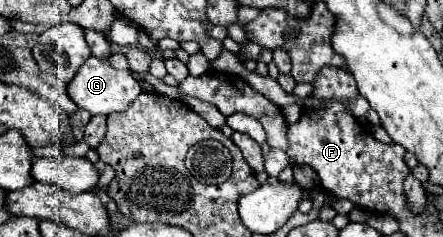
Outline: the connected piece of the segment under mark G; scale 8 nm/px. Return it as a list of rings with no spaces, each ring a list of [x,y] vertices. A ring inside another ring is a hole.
[[[88,58],[84,66],[76,72],[76,78],[68,84],[68,96],[76,102],[78,108],[88,110],[92,116],[94,114],[112,114],[112,112],[122,112],[130,106],[130,102],[142,92],[142,86],[138,80],[132,78],[128,70],[116,70],[110,66],[108,60],[98,60],[98,58]]]

